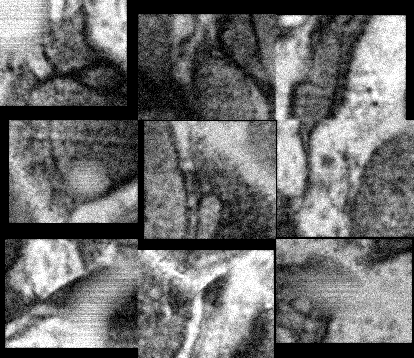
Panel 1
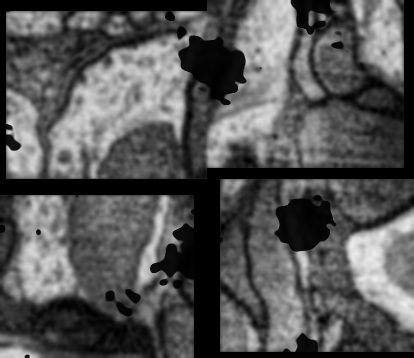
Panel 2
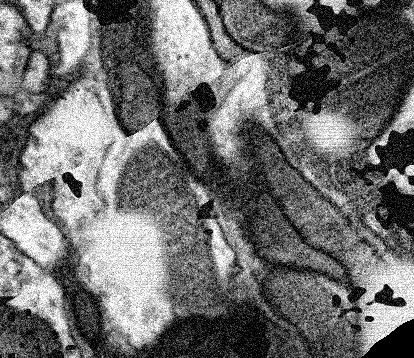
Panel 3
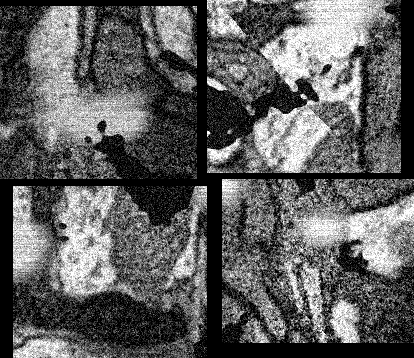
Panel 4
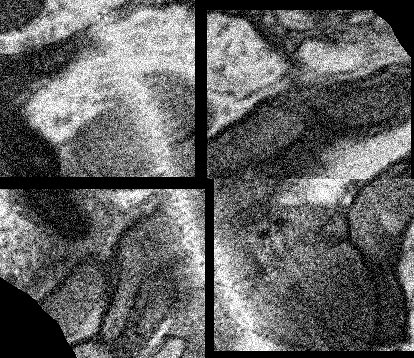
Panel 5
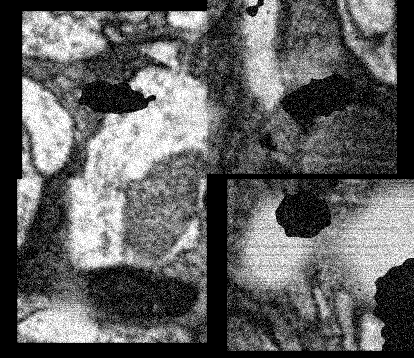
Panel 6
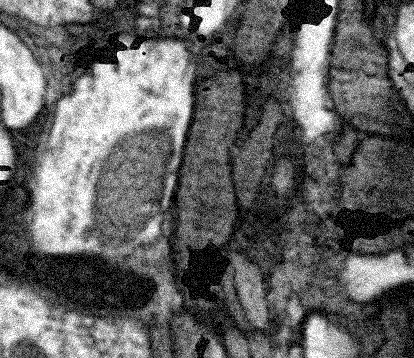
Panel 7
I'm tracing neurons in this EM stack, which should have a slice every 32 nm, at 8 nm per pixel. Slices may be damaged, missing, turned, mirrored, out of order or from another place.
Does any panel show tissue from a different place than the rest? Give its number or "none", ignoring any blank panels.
none

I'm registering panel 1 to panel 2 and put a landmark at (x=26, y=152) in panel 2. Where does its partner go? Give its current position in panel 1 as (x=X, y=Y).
(x=289, y=158)

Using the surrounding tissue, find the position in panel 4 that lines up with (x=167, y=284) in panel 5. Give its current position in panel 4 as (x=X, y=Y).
(x=254, y=238)

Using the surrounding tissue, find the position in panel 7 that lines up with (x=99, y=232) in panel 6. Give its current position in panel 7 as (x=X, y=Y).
(x=61, y=220)

